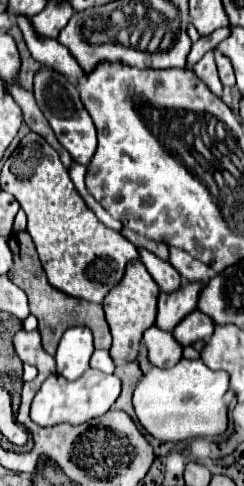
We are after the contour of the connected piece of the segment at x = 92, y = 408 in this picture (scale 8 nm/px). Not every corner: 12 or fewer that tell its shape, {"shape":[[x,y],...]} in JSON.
{"shape":[[98,369],[50,375],[30,419],[80,425],[106,413],[120,379]]}

